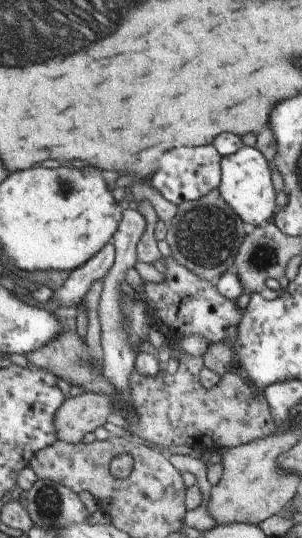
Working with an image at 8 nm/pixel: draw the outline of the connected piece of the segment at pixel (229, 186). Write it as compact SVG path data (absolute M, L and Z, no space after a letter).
M243 146L231 156L221 157L220 190L223 200L241 220L258 227L273 219L275 214L276 192L271 182L272 164L255 147Z

